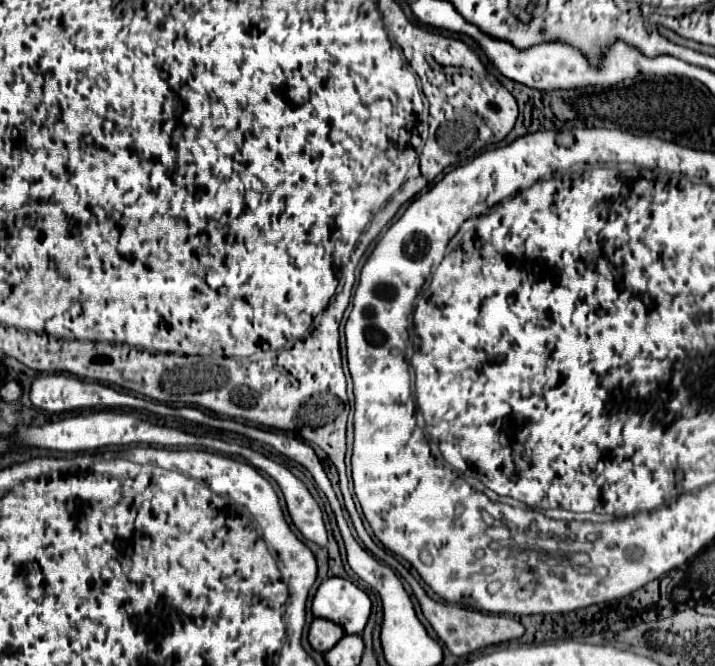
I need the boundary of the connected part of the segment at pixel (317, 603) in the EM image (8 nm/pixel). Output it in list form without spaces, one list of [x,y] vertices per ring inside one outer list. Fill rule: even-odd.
[[[327,578],[315,592],[313,614],[315,618],[337,622],[345,634],[359,634],[369,620],[371,600],[353,582],[345,578]]]

